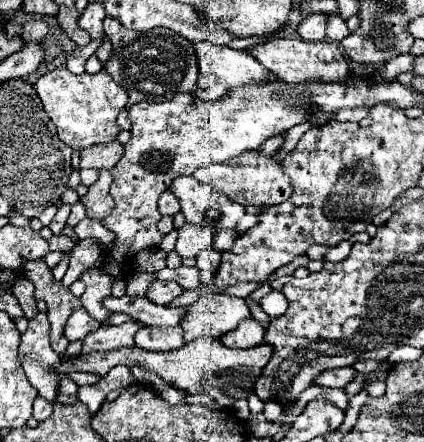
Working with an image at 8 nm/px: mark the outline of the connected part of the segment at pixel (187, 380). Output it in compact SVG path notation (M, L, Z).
M201 338L201 340L193 340L189 344L185 344L185 348L181 348L179 352L145 352L141 348L121 348L121 350L113 350L113 352L105 352L105 354L93 354L93 356L79 356L75 360L63 360L61 366L57 368L57 372L95 372L105 376L113 366L117 364L141 364L149 370L153 370L155 374L159 374L165 382L195 394L201 392L207 386L215 386L219 388L223 394L231 396L231 398L247 398L255 392L255 382L259 380L259 374L263 372L263 368L269 364L273 356L273 346L271 344L261 344L249 350L233 350L233 348L225 348L221 344L221 340L209 340L209 338Z

